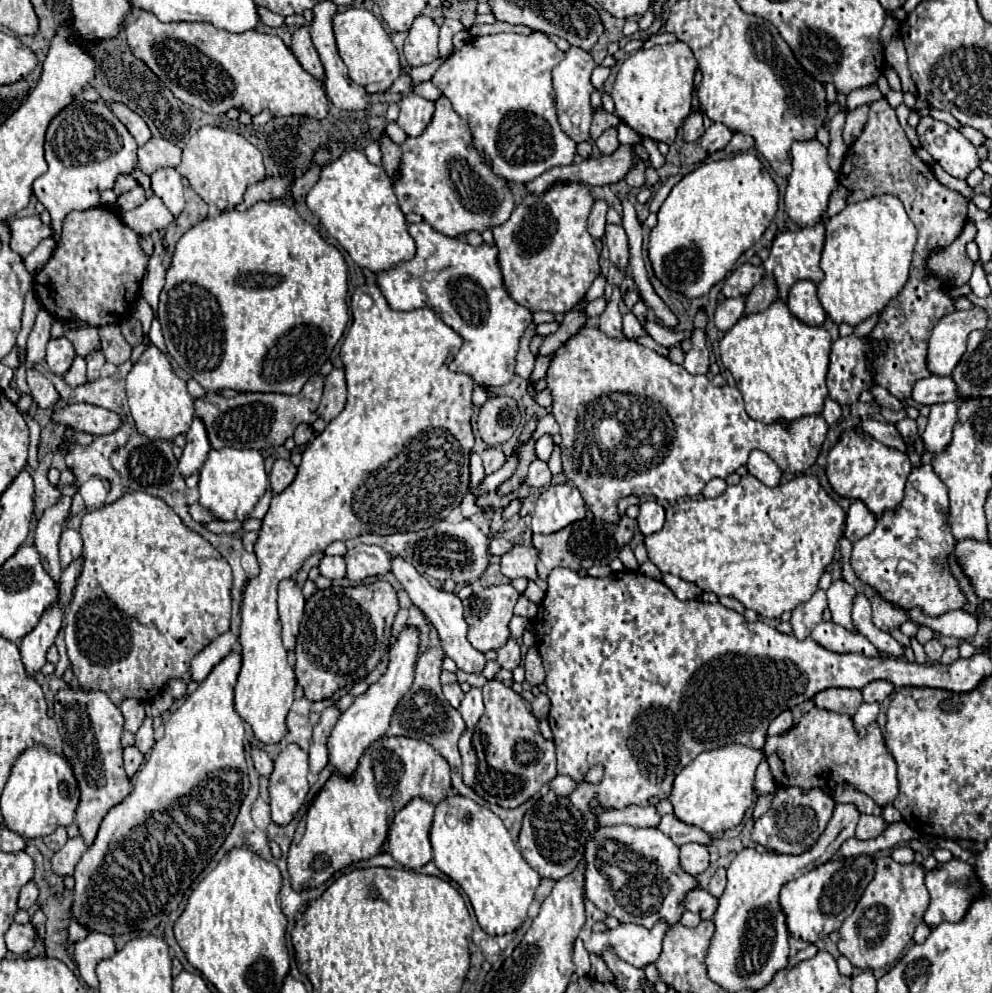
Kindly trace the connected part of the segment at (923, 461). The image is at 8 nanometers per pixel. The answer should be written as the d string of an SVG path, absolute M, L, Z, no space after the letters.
M956 402L934 404L930 408L928 426L922 434L924 452L920 456L920 466L912 468L906 480L900 508L896 508L896 512L884 512L878 518L876 528L868 536L854 542L850 558L856 576L864 584L872 586L882 600L902 610L920 608L926 616L942 616L950 610L962 610L966 602L966 596L948 564L948 556L956 546L956 538L948 528L948 490L932 470L934 458L944 452L952 440L956 410Z

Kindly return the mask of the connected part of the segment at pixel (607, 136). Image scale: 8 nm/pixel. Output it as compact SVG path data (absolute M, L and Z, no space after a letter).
M608 128L598 140L596 140L596 146L602 154L612 154L616 152L616 148L620 146L618 142L618 136L616 136L616 128Z

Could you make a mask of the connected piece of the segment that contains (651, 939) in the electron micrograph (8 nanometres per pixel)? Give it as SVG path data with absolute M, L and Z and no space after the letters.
M658 920L652 928L638 924L620 924L608 932L592 932L584 946L594 954L602 954L606 946L612 946L622 960L630 962L636 968L644 968L658 960L666 930L668 924L664 924L664 920Z

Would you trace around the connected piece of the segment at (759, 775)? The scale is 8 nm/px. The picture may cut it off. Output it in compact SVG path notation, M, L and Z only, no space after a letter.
M762 761L757 767L755 774L754 787L756 792L760 795L762 793L774 793L776 782L774 783L772 773L769 769L767 761Z

